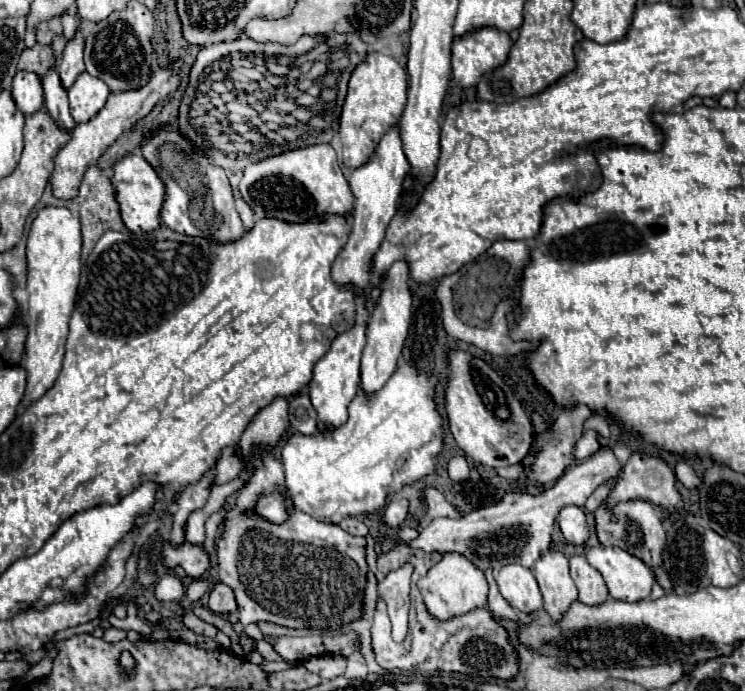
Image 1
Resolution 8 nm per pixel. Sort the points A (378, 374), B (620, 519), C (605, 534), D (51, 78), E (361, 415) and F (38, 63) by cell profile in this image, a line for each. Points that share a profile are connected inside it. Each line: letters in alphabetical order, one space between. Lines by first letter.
A
B C
D
E
F

